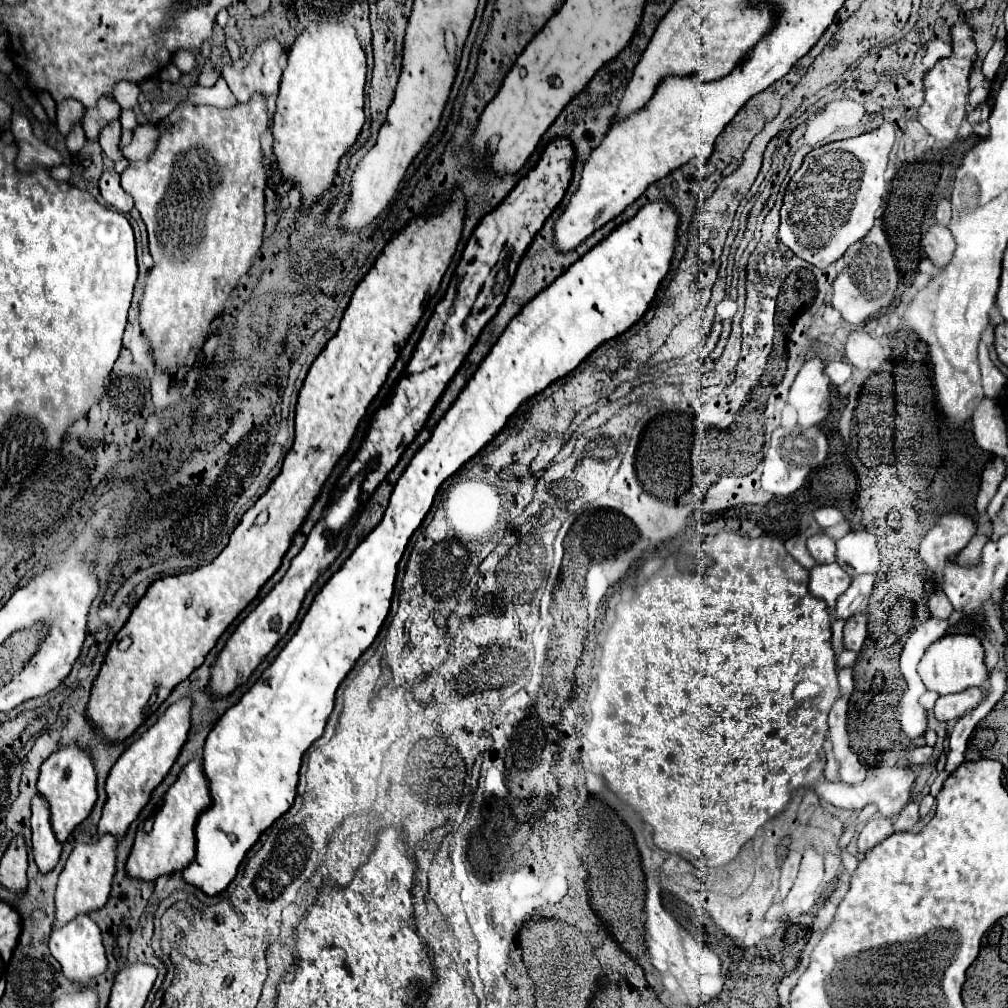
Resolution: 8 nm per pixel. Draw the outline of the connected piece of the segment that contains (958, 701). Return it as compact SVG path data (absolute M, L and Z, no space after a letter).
M969 687L961 693L939 697L933 713L939 721L955 721L957 717L963 717L965 713L975 709L981 701L983 701L981 689L979 687Z

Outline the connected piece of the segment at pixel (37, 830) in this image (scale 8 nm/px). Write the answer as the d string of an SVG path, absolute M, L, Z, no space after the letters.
M39 795L33 797L31 811L33 811L33 817L31 817L33 859L35 859L41 873L49 873L49 871L53 871L53 867L59 861L61 843L53 835L53 829L51 829L51 823L49 823L47 803Z

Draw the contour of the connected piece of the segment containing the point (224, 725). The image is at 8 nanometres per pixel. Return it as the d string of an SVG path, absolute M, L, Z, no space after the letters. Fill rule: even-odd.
M663 201L649 203L647 207L639 209L633 219L617 227L607 239L595 245L585 257L573 263L569 271L557 277L545 291L541 291L541 295L531 299L523 307L523 311L513 317L513 321L503 331L501 339L481 361L479 369L463 387L455 403L441 417L429 443L425 443L415 453L415 457L407 465L407 471L395 483L389 507L381 523L363 539L363 543L357 545L357 549L343 563L343 567L317 593L297 633L283 647L277 659L263 671L259 681L239 699L239 703L225 711L225 715L215 723L215 727L207 735L203 747L203 773L209 783L211 805L199 815L195 825L197 855L183 869L183 879L189 885L199 887L209 897L225 891L227 885L235 879L245 853L257 843L259 835L293 805L299 779L297 759L303 759L311 743L323 735L325 723L333 711L335 691L339 683L351 671L361 653L375 641L391 607L397 563L409 543L409 537L415 533L415 529L421 525L427 511L431 509L441 483L457 469L461 469L473 455L477 455L505 427L509 415L513 415L527 397L543 391L559 377L571 373L601 343L621 335L643 317L659 289L659 283L669 271L675 251L675 239L677 213ZM283 729L293 729L293 743L275 741L283 733Z

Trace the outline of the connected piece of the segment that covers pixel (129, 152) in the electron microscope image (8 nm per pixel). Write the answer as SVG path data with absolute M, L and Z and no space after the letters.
M147 123L135 129L133 133L133 141L131 145L127 145L123 151L123 157L129 161L141 161L141 159L149 159L151 153L155 151L155 143L157 143L157 125L155 123Z

